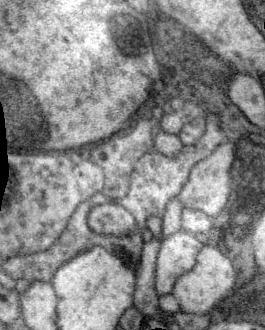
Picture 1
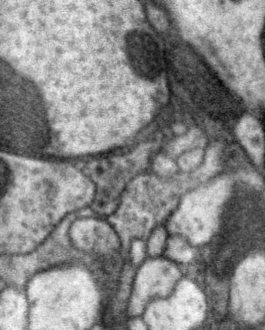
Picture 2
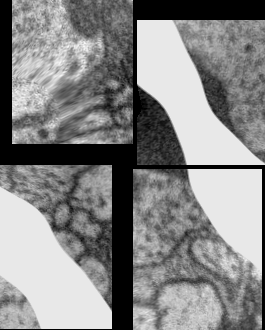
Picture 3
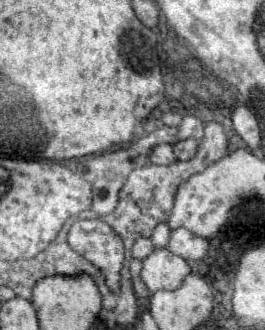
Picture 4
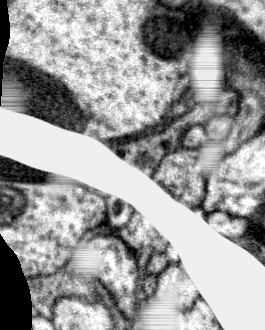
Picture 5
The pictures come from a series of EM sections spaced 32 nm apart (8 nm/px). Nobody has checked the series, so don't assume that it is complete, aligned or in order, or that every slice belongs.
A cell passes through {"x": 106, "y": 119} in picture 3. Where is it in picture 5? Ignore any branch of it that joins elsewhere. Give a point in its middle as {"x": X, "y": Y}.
{"x": 195, "y": 136}

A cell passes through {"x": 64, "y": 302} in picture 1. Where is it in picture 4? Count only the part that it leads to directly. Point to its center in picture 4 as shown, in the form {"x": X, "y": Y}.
{"x": 67, "y": 307}

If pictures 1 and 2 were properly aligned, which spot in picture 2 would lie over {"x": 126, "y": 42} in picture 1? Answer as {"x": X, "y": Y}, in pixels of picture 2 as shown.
{"x": 140, "y": 62}

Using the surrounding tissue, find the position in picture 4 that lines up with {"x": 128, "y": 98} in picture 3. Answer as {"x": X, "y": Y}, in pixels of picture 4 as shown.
{"x": 189, "y": 133}

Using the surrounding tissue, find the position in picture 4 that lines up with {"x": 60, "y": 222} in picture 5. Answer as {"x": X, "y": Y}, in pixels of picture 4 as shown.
{"x": 44, "y": 206}

